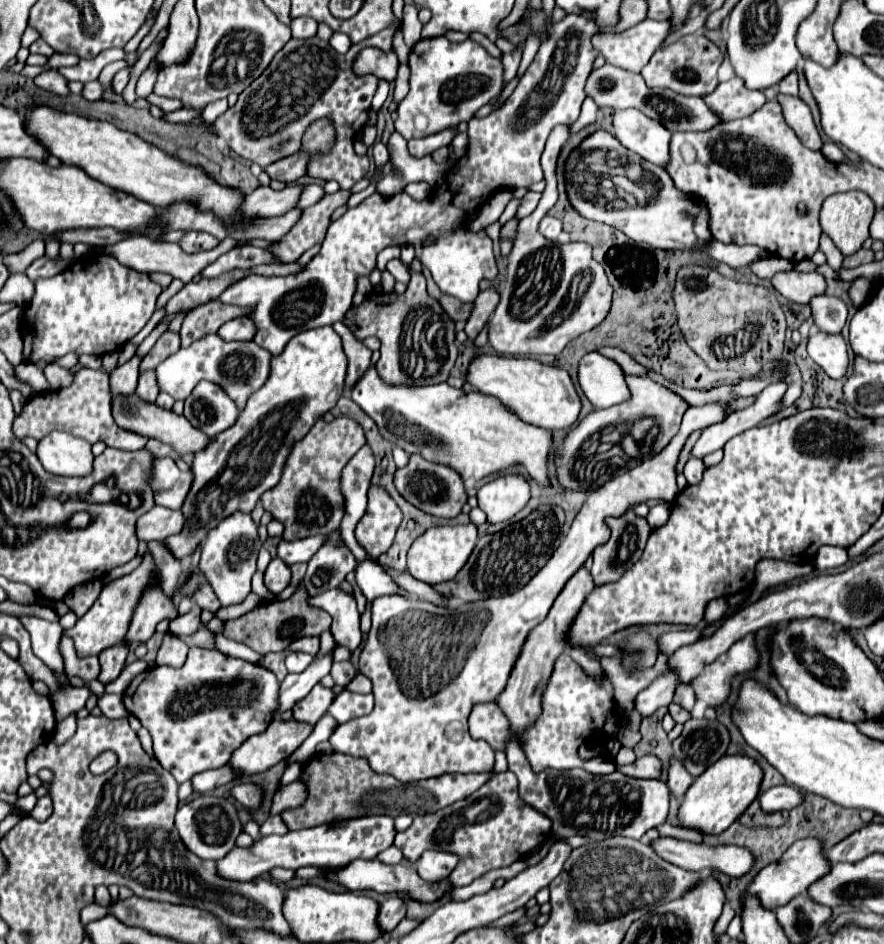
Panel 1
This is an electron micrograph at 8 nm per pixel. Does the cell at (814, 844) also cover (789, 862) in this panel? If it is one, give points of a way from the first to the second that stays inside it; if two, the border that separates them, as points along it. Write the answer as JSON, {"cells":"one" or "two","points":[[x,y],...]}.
{"cells":"one","points":[[802,857]]}

